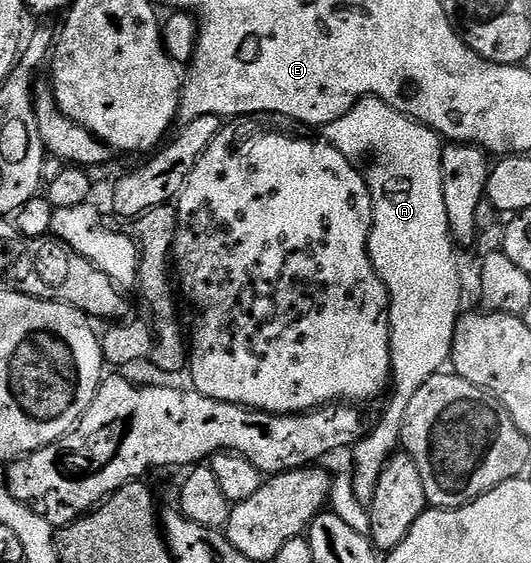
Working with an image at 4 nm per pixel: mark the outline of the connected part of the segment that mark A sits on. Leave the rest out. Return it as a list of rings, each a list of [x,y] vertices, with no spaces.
[[[374,96],[364,98],[344,117],[327,123],[324,128],[325,142],[330,143],[344,157],[351,161],[371,157],[370,169],[366,171],[366,180],[374,206],[374,224],[370,230],[370,260],[390,295],[390,373],[394,396],[378,424],[371,426],[359,443],[354,444],[354,483],[346,475],[333,476],[330,484],[329,510],[340,521],[344,521],[356,533],[369,536],[370,509],[367,506],[380,485],[380,473],[399,450],[404,429],[404,413],[412,405],[412,397],[420,393],[424,381],[443,370],[450,363],[450,354],[454,344],[456,325],[462,307],[462,279],[458,276],[458,259],[454,256],[456,244],[450,238],[448,209],[444,209],[444,189],[442,188],[443,140],[436,132],[410,119],[407,115],[392,109],[386,102]]]

